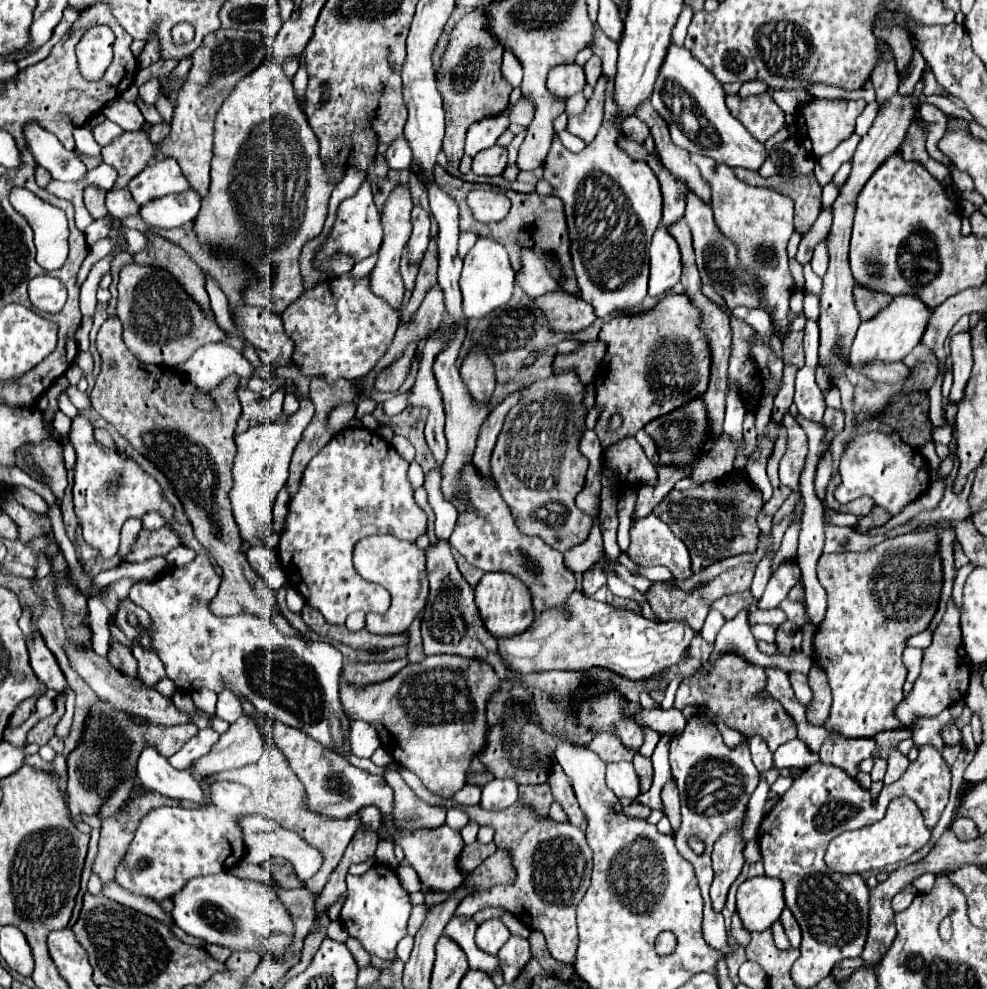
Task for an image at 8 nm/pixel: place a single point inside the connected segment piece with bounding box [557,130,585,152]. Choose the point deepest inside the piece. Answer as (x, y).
(571, 142)

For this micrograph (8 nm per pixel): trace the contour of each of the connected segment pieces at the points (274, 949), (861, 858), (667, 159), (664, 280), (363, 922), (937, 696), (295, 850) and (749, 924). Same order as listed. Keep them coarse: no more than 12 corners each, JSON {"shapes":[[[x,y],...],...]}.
{"shapes":[[[191,878],[171,916],[231,950],[287,956],[293,922],[271,886]],[[911,798],[881,822],[833,838],[825,864],[863,874],[899,864],[927,844]],[[641,102],[643,120],[663,164],[683,178],[693,192],[709,202],[711,190],[703,182],[689,154],[671,142],[667,124],[651,102]],[[663,224],[653,234],[649,296],[681,276],[679,246]],[[395,870],[347,876],[341,922],[369,954],[395,958],[411,902]],[[953,602],[897,718],[935,716],[967,692],[971,664]],[[261,814],[239,818],[245,860],[285,858],[299,880],[323,862],[299,834]],[[749,878],[737,912],[749,932],[771,928],[783,908],[783,882]]]}

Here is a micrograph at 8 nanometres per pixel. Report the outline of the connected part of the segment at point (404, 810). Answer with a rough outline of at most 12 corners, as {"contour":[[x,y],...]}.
{"contour":[[397,770],[383,778],[395,792],[401,828],[437,828],[445,812],[419,800]]}

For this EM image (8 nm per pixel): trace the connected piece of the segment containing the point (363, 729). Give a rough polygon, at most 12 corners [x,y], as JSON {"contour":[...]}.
{"contour":[[349,720],[351,752],[371,758],[379,736],[369,722]]}

